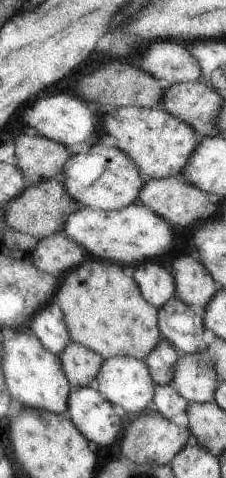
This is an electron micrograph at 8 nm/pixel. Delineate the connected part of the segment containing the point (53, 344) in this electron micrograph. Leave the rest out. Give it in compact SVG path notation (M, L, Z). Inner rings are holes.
M54 301L38 310L25 329L38 338L46 350L56 355L72 341L62 309Z

